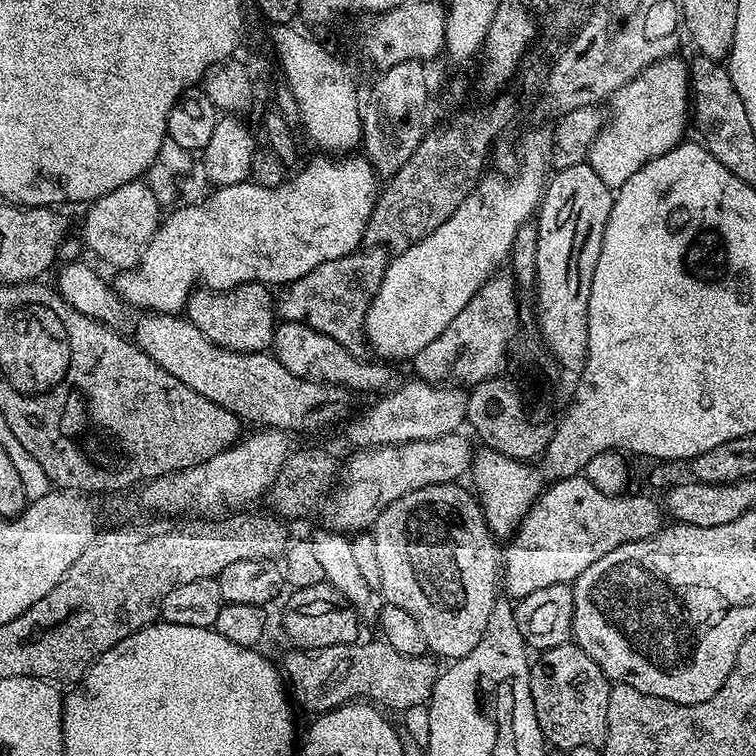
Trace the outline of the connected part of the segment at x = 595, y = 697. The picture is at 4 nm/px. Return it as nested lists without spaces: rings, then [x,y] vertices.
[[[574,642],[545,648],[531,665],[530,694],[534,714],[545,741],[553,749],[571,750],[578,746],[600,748],[608,733],[608,707],[613,685],[607,676]]]

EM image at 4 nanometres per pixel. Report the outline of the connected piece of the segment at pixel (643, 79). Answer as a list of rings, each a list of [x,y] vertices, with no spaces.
[[[669,54],[663,60],[654,62],[638,78],[622,86],[610,97],[612,113],[607,113],[604,128],[597,132],[594,142],[588,148],[586,163],[606,182],[606,186],[618,190],[630,178],[630,174],[638,174],[642,166],[646,166],[656,156],[674,150],[685,139],[684,131],[690,128],[690,68],[679,60],[679,55]]]

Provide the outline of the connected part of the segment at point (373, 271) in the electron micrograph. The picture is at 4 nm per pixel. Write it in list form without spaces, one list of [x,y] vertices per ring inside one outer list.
[[[372,246],[367,250],[357,250],[350,256],[343,256],[341,260],[318,266],[281,291],[284,293],[278,296],[279,315],[285,321],[304,323],[329,335],[348,349],[358,349],[364,340],[364,319],[370,310],[370,302],[382,286],[389,259],[389,253],[385,249]]]

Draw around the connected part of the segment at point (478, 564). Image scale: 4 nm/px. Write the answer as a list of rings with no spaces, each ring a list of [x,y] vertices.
[[[459,483],[435,484],[426,486],[422,490],[408,492],[402,498],[390,502],[390,506],[386,506],[386,510],[382,510],[382,514],[370,529],[372,552],[376,555],[376,572],[380,575],[380,592],[384,595],[383,603],[398,606],[398,610],[406,610],[406,614],[412,615],[414,622],[418,622],[418,627],[422,629],[422,634],[426,637],[428,652],[437,657],[449,656],[447,659],[452,662],[461,660],[466,654],[470,654],[470,650],[474,650],[474,646],[478,646],[478,642],[482,642],[482,634],[486,634],[486,622],[490,622],[490,610],[494,610],[494,602],[498,599],[496,584],[498,588],[498,573],[502,568],[498,548],[496,552],[497,541],[488,529],[488,523],[484,520],[484,514],[480,510],[475,495],[467,487],[465,487],[466,489],[460,487]]]

